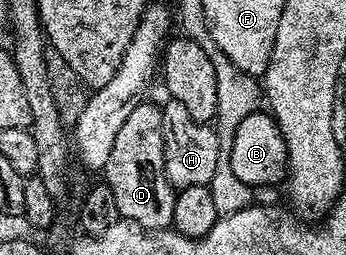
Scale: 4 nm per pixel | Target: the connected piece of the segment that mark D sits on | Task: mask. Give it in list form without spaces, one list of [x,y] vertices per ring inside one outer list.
[[[143,100],[131,111],[112,145],[103,169],[103,182],[111,188],[121,218],[144,230],[164,230],[172,227],[177,195],[165,175],[165,145],[163,116],[158,103]]]

